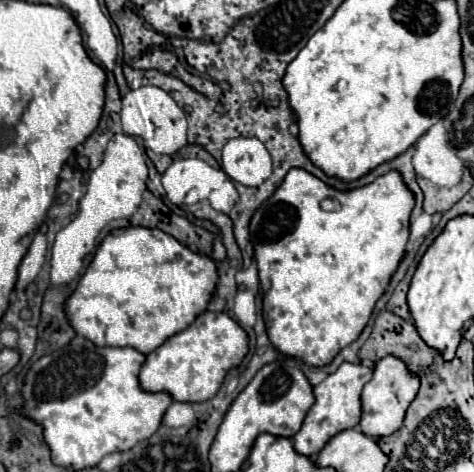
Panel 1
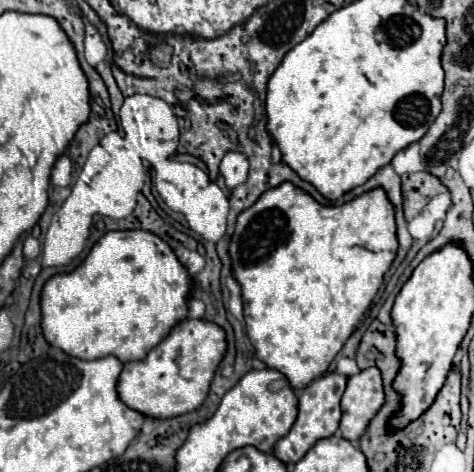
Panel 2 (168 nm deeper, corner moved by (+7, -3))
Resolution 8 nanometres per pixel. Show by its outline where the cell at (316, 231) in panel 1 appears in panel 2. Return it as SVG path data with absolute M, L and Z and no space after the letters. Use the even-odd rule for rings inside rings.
M290 181L268 189L260 199L238 215L230 241L230 257L236 281L242 287L244 319L256 357L284 373L292 387L302 389L326 373L332 359L344 347L360 323L384 281L398 249L394 205L382 187L376 187L342 205L320 205Z

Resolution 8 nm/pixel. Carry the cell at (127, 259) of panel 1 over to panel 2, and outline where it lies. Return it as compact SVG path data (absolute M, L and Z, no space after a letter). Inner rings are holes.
M108 231L106 235L100 237L100 241L90 249L88 257L72 271L72 273L64 273L64 275L54 275L42 289L42 331L46 341L52 347L60 347L66 353L72 353L74 357L80 359L98 359L98 357L106 357L106 355L116 355L120 361L128 363L128 361L140 361L148 355L148 349L156 347L170 331L174 325L178 325L186 315L188 315L188 297L192 291L192 277L186 271L186 267L178 261L178 257L174 255L172 247L162 241L160 237L156 237L154 233L148 231Z

